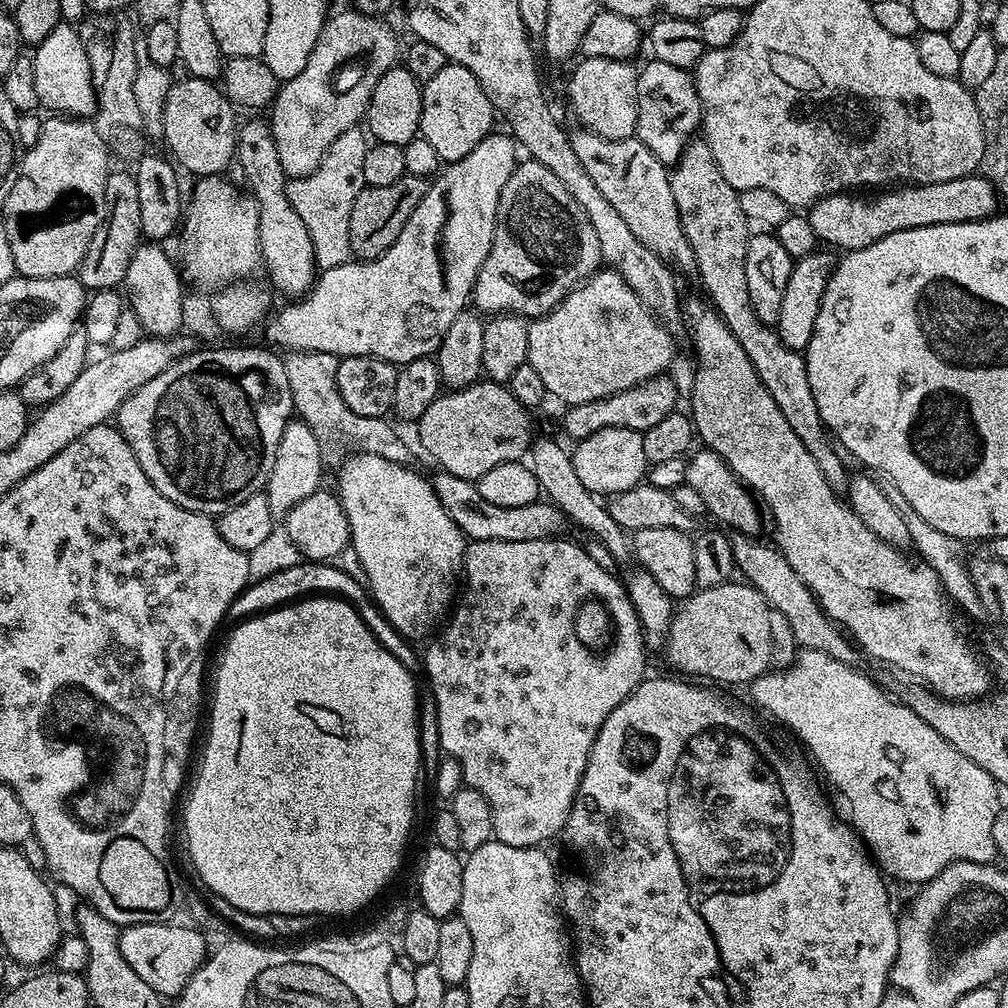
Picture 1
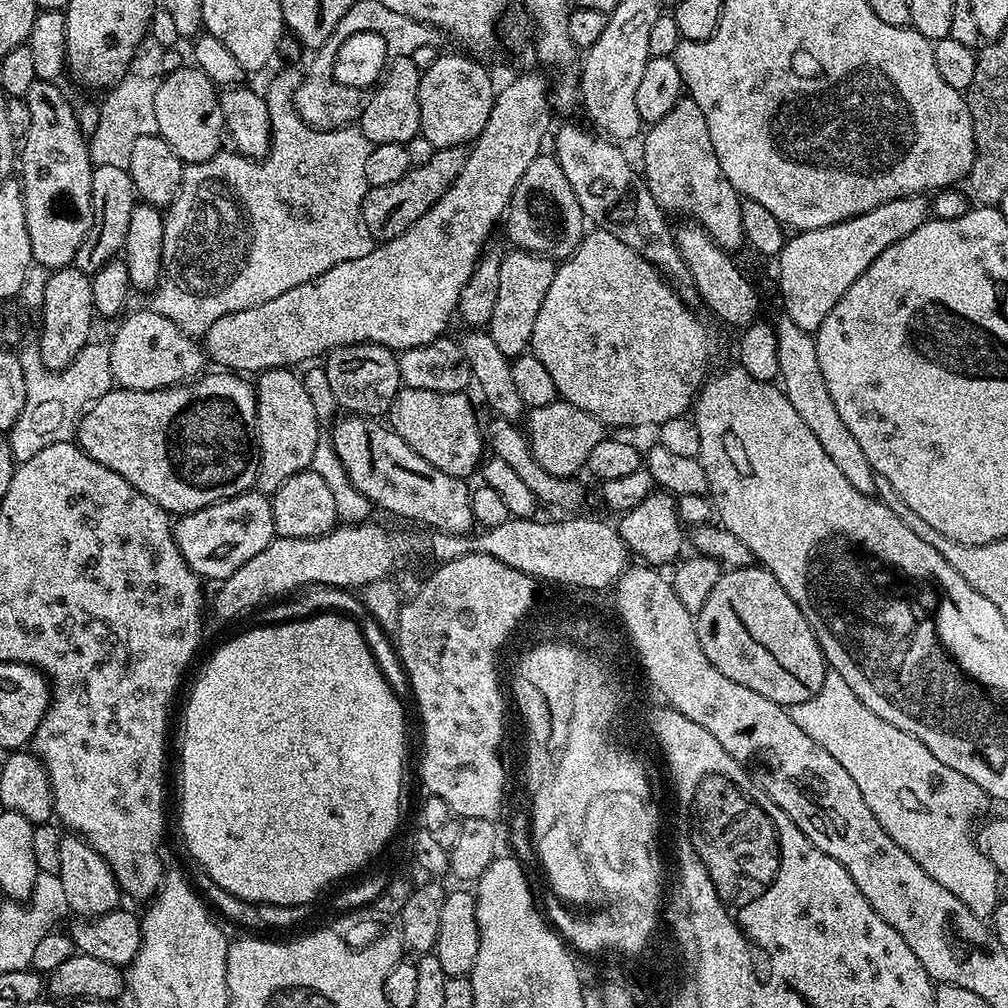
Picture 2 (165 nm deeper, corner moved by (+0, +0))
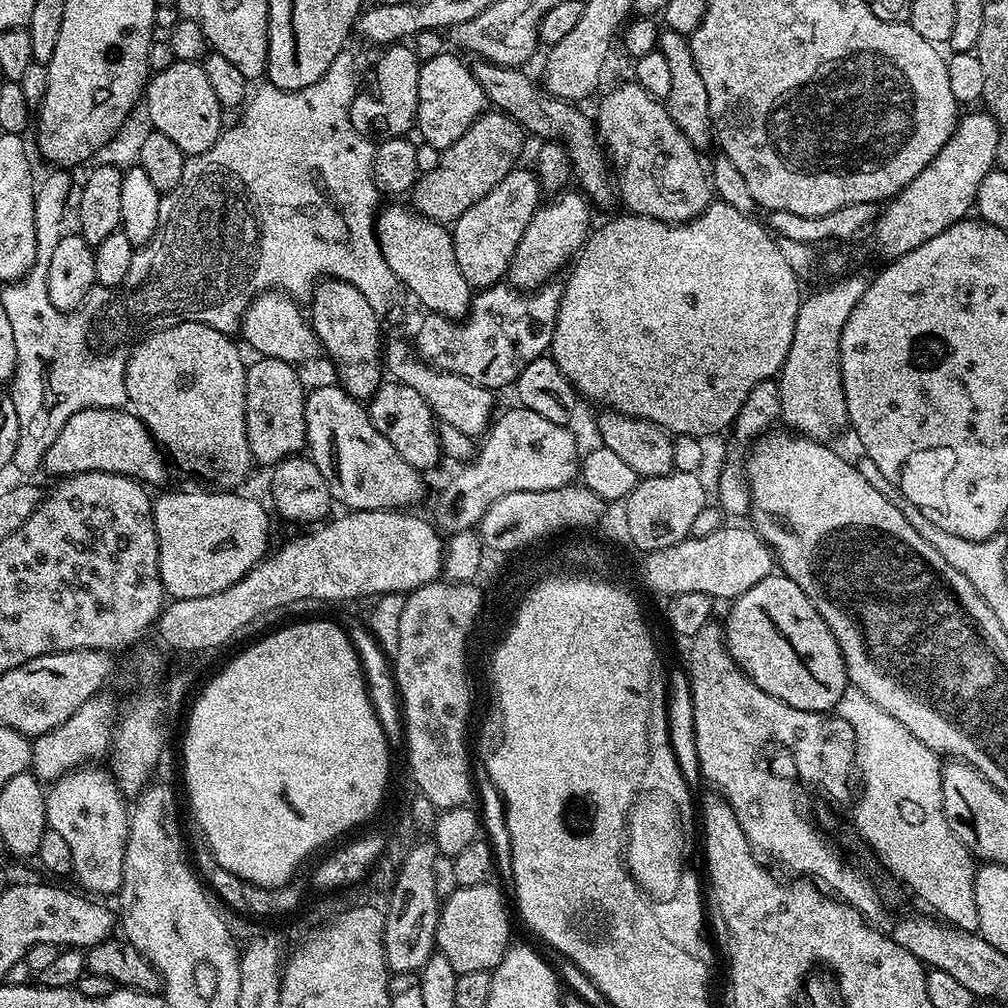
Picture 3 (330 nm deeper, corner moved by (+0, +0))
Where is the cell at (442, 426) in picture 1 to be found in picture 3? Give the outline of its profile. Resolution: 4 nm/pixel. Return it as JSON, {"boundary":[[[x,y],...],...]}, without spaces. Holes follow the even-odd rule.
{"boundary":[[[395,382],[381,383],[380,389],[372,395],[367,410],[378,434],[382,434],[390,446],[398,450],[400,457],[410,462],[410,466],[427,470],[435,466],[436,459],[441,459],[439,434],[436,433],[438,421],[418,390],[410,390],[410,386]]]}

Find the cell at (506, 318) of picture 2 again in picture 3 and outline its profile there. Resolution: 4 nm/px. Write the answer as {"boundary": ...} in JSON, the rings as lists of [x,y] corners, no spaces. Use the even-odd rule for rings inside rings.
{"boundary":[[[560,190],[552,201],[541,203],[536,213],[530,218],[530,226],[526,226],[522,238],[518,238],[518,246],[514,250],[514,258],[508,267],[507,283],[521,290],[535,290],[553,279],[552,276],[564,263],[567,265],[584,247],[584,241],[593,231],[593,205],[587,196],[579,190]]]}

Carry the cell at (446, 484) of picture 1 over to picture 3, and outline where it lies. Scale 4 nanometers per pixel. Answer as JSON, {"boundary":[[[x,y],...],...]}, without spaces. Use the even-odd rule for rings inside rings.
{"boundary":[[[339,383],[320,384],[304,398],[307,455],[322,470],[326,486],[337,505],[358,512],[400,510],[424,496],[421,469],[410,466],[372,425],[367,407]]]}

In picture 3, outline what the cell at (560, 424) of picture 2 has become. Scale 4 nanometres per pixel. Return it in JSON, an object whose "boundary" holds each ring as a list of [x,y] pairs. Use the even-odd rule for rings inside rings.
{"boundary":[[[513,406],[493,419],[486,435],[483,437],[478,451],[471,462],[465,463],[457,476],[452,476],[440,488],[440,493],[432,500],[431,523],[437,532],[450,537],[455,532],[472,530],[479,525],[483,515],[490,510],[496,499],[512,491],[544,491],[554,487],[571,485],[578,476],[578,452],[576,456],[576,440],[568,433],[569,429],[562,424],[549,422],[542,414],[534,414],[534,410]]]}

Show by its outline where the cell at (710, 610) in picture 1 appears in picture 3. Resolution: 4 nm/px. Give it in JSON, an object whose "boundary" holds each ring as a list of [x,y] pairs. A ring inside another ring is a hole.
{"boundary":[[[773,574],[762,578],[750,590],[731,601],[728,621],[723,621],[724,642],[738,667],[766,694],[807,712],[831,713],[839,705],[842,694],[850,687],[842,650],[818,610],[790,577]]]}

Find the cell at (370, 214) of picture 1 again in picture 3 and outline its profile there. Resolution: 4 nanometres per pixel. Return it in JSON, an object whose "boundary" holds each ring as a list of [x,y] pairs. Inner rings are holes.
{"boundary":[[[500,110],[485,111],[470,130],[454,142],[454,146],[441,151],[440,165],[417,179],[410,193],[411,207],[437,224],[455,222],[470,210],[470,206],[474,206],[474,202],[478,202],[478,198],[486,198],[486,194],[490,194],[490,190],[494,190],[494,186],[517,167],[519,160],[516,159],[524,148],[524,139],[526,133],[518,121]]]}

